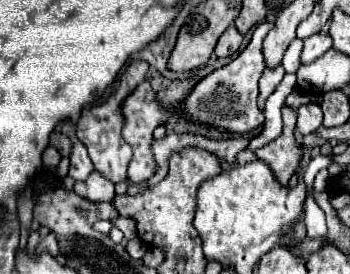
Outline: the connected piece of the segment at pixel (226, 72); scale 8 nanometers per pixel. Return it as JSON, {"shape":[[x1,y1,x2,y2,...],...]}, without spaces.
{"shape":[[270,21,260,23,248,47,232,63,200,79,178,105,178,113,186,117,190,123,216,127,216,129,236,133,236,135,244,135,244,133,260,129,264,125,264,113,258,109,258,81,262,77,262,71,266,69,264,59,262,59,262,41,270,29,272,29]]}

